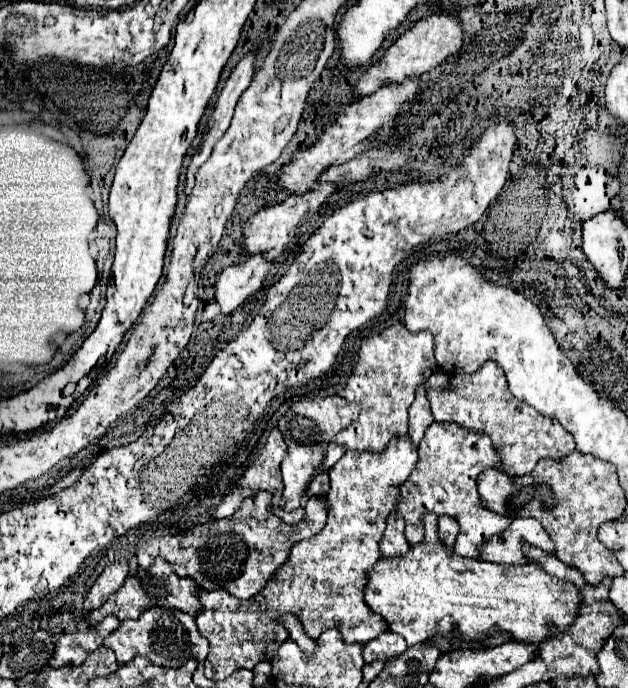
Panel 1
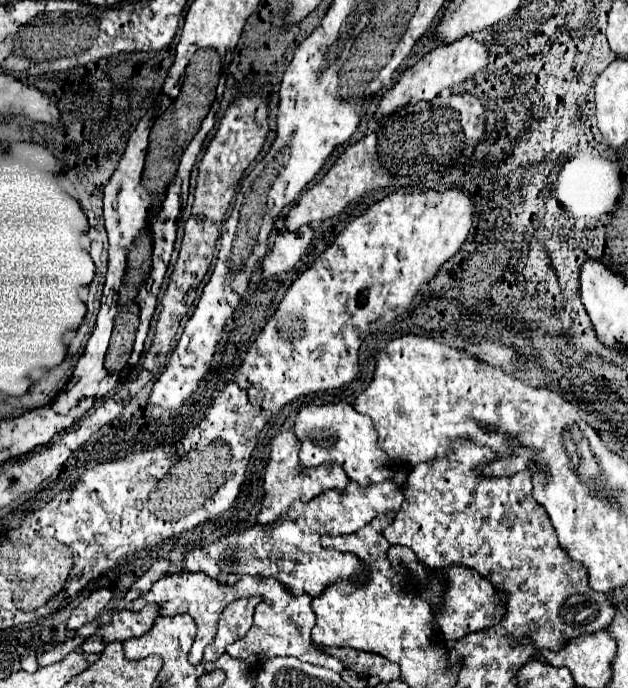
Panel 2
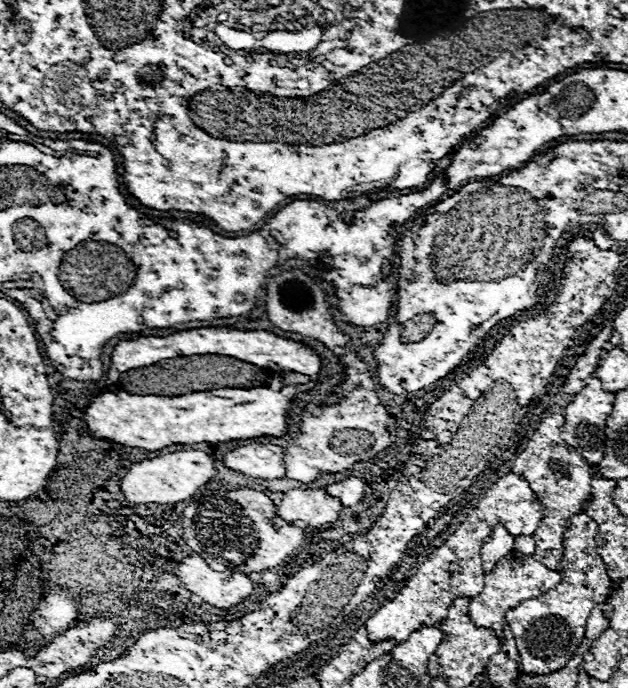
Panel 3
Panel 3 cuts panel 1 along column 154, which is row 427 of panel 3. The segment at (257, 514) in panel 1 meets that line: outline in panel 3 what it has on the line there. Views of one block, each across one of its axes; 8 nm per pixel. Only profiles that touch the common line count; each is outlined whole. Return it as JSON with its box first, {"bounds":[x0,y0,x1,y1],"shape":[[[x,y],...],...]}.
{"bounds":[512,414,592,570],"shape":[[[552,414],[548,418],[544,418],[538,426],[538,430],[532,434],[532,438],[528,440],[524,452],[514,460],[512,470],[518,470],[518,474],[522,474],[528,484],[532,486],[532,490],[536,494],[540,494],[540,502],[544,506],[544,518],[534,534],[534,542],[536,542],[536,552],[534,558],[548,566],[550,570],[558,570],[560,568],[560,554],[562,554],[562,534],[566,530],[566,520],[572,514],[580,512],[580,506],[590,498],[590,482],[592,482],[592,466],[572,448],[568,446],[562,438],[560,438],[560,426],[564,424],[564,416],[562,414]]]}

